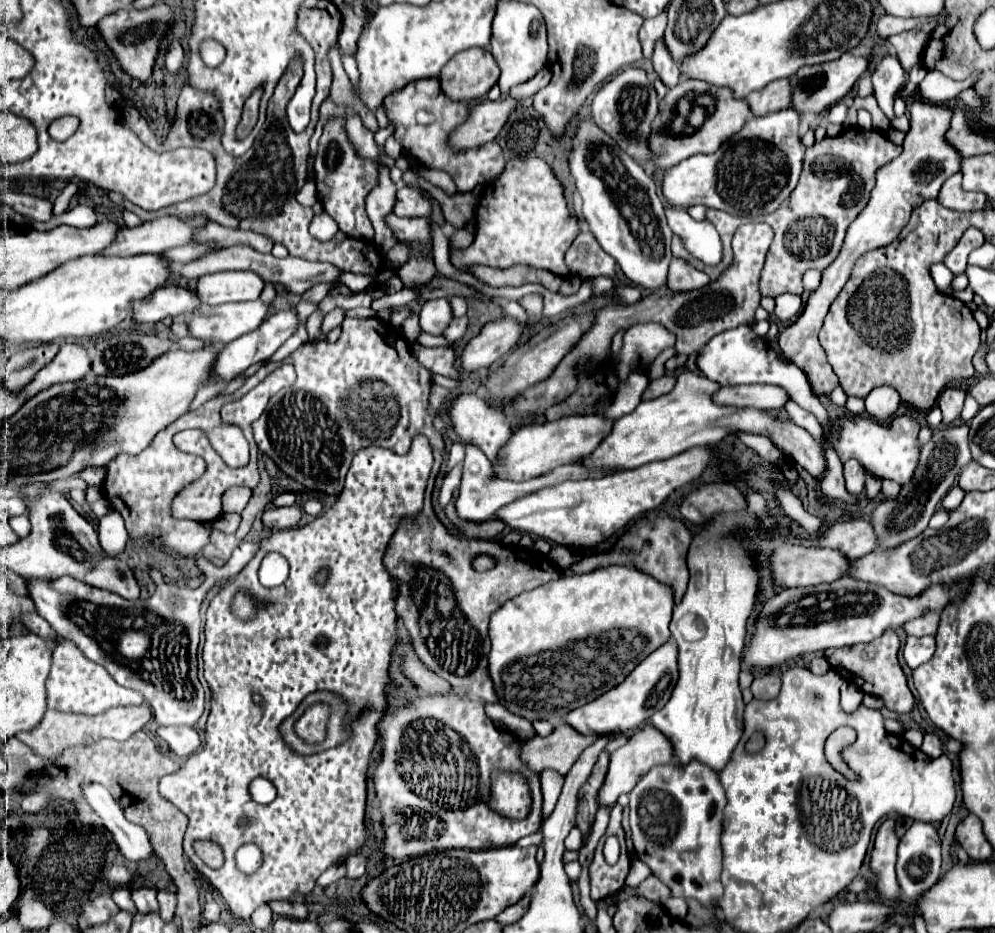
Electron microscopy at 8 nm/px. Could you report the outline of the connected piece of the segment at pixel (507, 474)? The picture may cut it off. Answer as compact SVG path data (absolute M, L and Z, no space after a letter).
M572 415L562 417L558 421L526 425L518 429L510 437L510 441L500 449L498 463L492 465L492 473L496 479L508 479L508 481L528 481L532 477L546 475L560 465L568 465L586 457L590 451L598 447L598 443L610 433L610 429L612 421L600 415L588 415L588 417Z

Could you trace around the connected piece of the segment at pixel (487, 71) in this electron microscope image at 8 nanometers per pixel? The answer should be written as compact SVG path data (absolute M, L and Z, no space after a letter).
M466 49L442 67L438 81L442 93L452 101L474 101L486 95L498 77L500 69L488 51Z

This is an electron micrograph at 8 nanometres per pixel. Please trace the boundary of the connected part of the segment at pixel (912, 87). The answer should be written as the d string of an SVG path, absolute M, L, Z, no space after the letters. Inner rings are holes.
M921 63L915 65L909 72L909 81L907 82L905 89L902 90L900 95L905 98L907 95L913 94L918 91L918 85L926 76L927 70L923 67ZM920 69L920 73L916 73Z

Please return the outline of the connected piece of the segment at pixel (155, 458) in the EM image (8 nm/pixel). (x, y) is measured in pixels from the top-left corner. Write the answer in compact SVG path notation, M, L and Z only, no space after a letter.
M198 409L178 417L170 427L162 429L142 453L116 457L108 465L108 477L104 481L106 497L112 503L112 507L122 513L130 537L146 541L148 537L154 537L172 551L176 551L180 557L196 555L209 542L212 527L210 523L205 526L202 522L211 522L221 515L221 513L186 513L186 509L182 509L182 519L192 520L190 517L198 517L197 522L201 523L186 523L170 517L170 503L182 489L182 485L188 485L190 481L196 481L202 475L202 459L178 451L176 445L172 443L172 437L178 431L194 427L198 427Z

